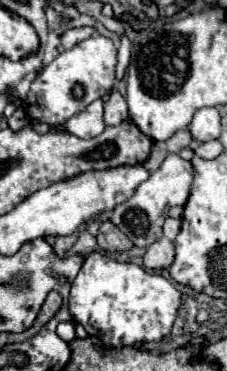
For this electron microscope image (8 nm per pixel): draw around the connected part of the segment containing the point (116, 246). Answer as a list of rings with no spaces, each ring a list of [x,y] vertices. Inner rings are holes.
[[[103,222],[99,226],[97,244],[105,252],[123,252],[123,250],[131,250],[133,248],[131,240],[121,230],[117,230],[111,222]]]

